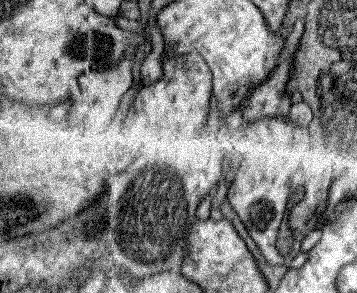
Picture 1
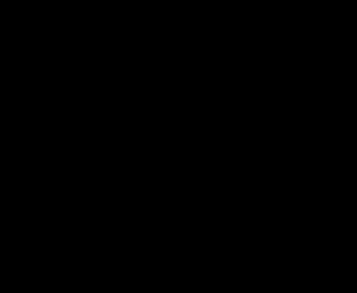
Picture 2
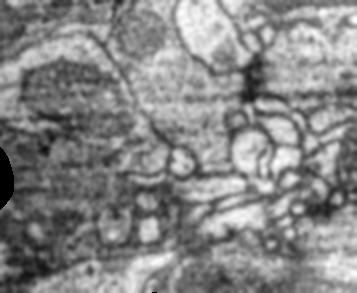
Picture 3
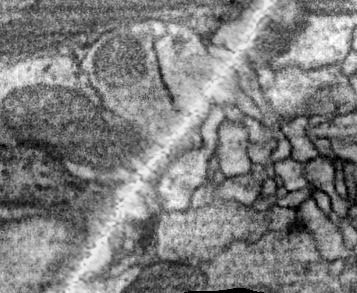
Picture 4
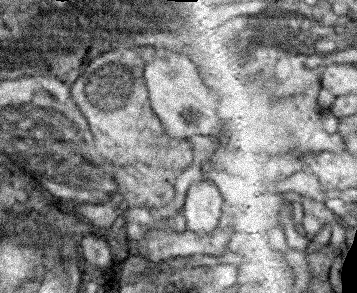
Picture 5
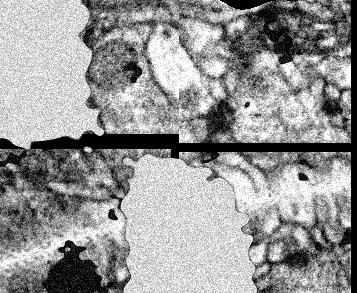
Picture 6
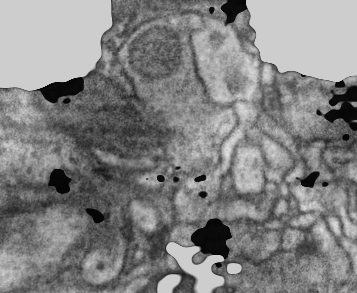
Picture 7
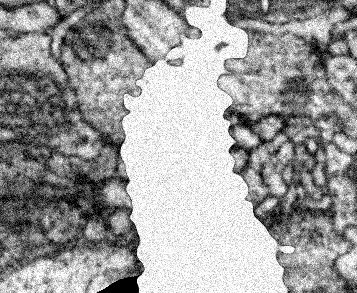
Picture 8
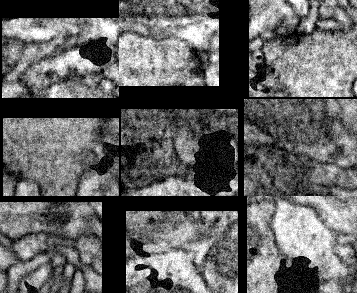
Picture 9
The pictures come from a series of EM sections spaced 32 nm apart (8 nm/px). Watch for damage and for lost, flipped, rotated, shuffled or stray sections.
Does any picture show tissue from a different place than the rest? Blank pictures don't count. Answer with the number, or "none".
1

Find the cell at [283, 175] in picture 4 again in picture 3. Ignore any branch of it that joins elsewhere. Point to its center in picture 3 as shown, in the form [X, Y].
[324, 163]

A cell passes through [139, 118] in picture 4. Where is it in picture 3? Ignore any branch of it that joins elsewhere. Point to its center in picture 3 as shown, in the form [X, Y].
[190, 107]

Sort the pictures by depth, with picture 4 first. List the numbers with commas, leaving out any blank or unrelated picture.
4, 7, 5, 6, 3, 9, 8

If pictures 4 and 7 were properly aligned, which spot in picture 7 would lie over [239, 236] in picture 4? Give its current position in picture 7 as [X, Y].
[249, 254]

